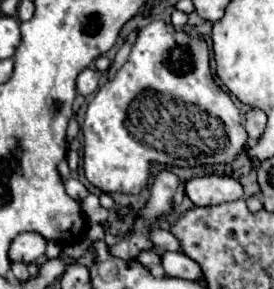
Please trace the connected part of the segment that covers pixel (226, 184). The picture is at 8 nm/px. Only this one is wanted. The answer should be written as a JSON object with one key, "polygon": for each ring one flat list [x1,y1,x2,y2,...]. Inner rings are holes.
{"polygon":[[208,174,196,176,186,182,186,196,194,202,194,206,214,206,220,202,232,202,244,196,244,190,236,178]]}

